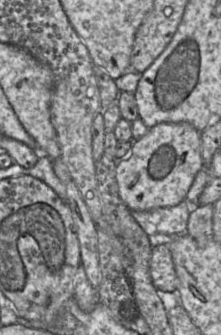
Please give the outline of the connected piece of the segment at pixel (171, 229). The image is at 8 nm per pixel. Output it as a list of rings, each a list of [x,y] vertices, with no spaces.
[[[184,199],[175,206],[146,211],[132,210],[131,214],[148,236],[181,235],[186,233],[190,208]]]

